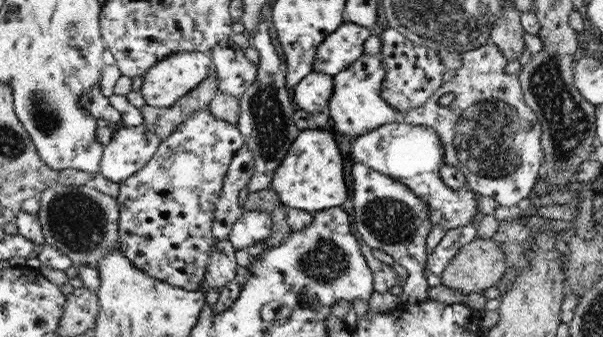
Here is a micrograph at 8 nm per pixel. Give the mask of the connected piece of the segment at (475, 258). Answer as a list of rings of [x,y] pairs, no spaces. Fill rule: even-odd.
[[[476,237],[464,245],[454,258],[446,265],[441,274],[442,284],[449,288],[462,290],[468,295],[471,292],[482,292],[485,288],[498,284],[507,273],[507,255],[503,247],[494,239]]]

